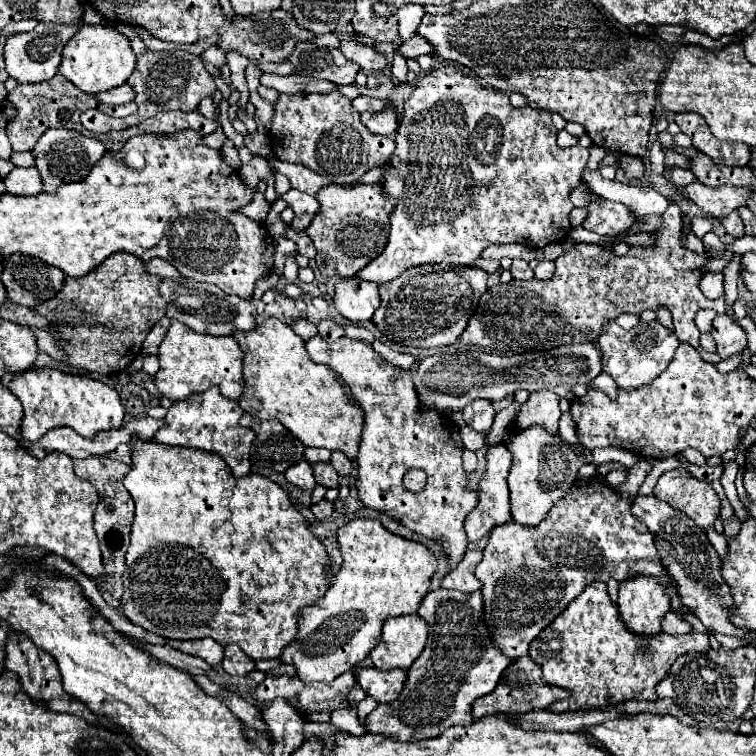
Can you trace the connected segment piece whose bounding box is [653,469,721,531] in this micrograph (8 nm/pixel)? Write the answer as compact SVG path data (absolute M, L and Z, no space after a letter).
M685 469L665 471L659 477L653 495L689 515L703 531L713 527L721 511L721 499L713 487L707 481L695 479Z

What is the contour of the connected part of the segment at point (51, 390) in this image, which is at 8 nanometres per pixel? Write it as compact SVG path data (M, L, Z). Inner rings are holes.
M49 367L29 369L25 373L15 373L9 389L23 403L25 417L21 423L21 435L29 441L39 441L41 435L63 425L91 439L101 431L109 431L123 425L125 419L125 409L121 405L119 393L113 387L85 375L71 375Z

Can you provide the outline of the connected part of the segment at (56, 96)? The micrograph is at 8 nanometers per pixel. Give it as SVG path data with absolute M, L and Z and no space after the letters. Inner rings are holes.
M59 73L53 79L47 79L47 81L41 81L41 83L21 83L21 85L17 85L9 93L7 101L15 107L15 115L5 127L13 151L31 151L31 147L35 147L39 135L43 135L43 131L49 129L49 127L67 127L67 129L75 129L75 131L85 133L85 129L79 121L79 115L81 115L83 109L95 107L95 109L101 109L103 113L107 113L111 117L127 117L127 115L137 111L137 105L133 101L127 103L127 105L103 105L103 103L97 101L95 95L79 91L73 83L63 79L63 75L59 75Z

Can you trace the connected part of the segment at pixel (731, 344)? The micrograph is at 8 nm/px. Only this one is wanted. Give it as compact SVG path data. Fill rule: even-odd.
M723 313L723 315L717 315L713 319L713 329L711 329L711 335L717 343L717 353L721 359L727 359L735 353L741 353L747 345L747 337L745 337L745 331L741 329L741 325L729 315L729 313Z

